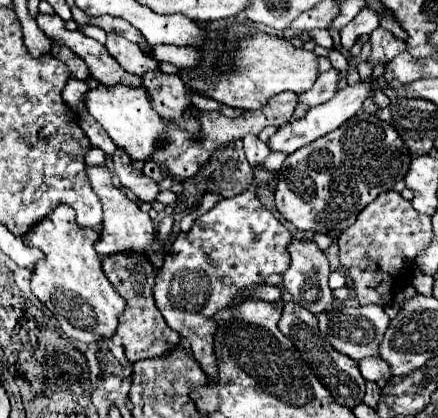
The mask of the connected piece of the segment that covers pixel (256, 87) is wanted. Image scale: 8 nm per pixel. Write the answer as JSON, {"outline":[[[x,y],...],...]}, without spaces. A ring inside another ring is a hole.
{"outline":[[[256,32],[252,36],[244,36],[240,42],[238,42],[238,48],[234,50],[234,62],[236,62],[236,70],[230,72],[226,78],[220,80],[220,84],[216,86],[216,82],[212,82],[212,88],[200,80],[194,80],[192,84],[192,90],[194,92],[200,92],[200,94],[206,94],[222,104],[228,104],[232,108],[242,108],[242,110],[260,110],[264,108],[264,104],[268,104],[268,100],[280,92],[294,92],[294,94],[304,94],[312,88],[312,84],[316,82],[318,78],[318,56],[306,48],[296,48],[292,46],[288,40],[284,38],[278,38],[278,36],[270,36],[270,34],[264,34],[264,32]]]}

